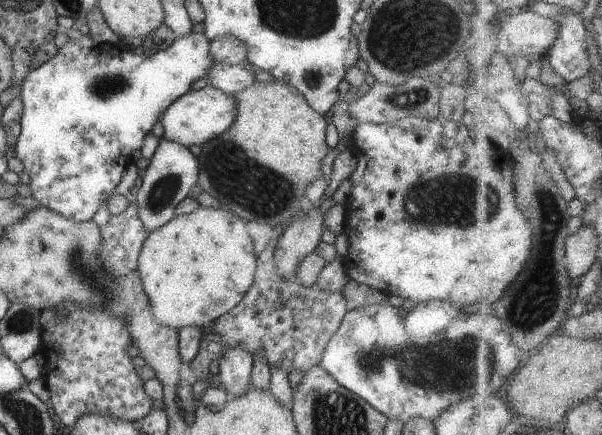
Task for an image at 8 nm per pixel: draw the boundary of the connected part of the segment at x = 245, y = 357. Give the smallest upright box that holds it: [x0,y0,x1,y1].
[216,345,252,397]

